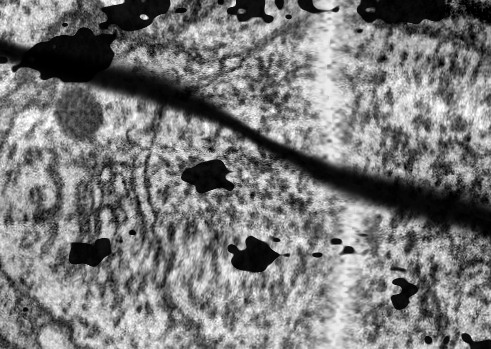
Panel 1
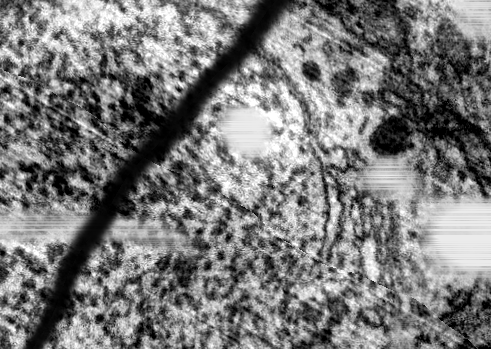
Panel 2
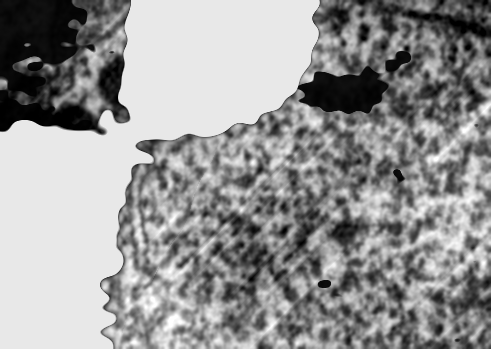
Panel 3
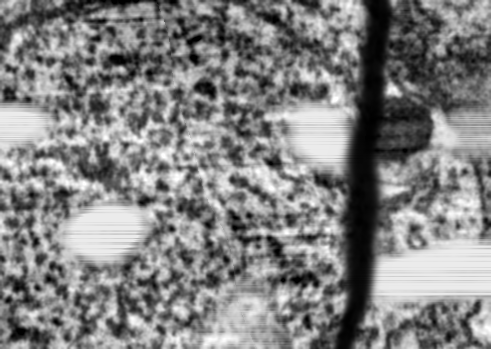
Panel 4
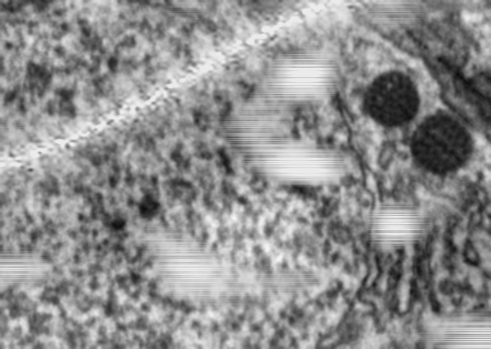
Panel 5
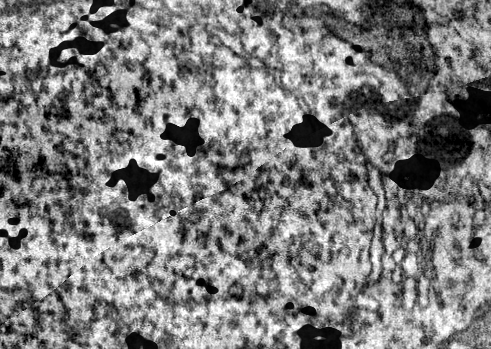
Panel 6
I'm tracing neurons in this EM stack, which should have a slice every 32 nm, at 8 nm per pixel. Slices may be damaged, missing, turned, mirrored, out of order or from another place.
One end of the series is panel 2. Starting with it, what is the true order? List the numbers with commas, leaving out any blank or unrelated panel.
2, 1, 3, 6, 5, 4

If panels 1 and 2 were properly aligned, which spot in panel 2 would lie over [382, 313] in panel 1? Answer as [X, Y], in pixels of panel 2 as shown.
[105, 322]

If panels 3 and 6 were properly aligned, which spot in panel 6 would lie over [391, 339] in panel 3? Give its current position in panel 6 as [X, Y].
[108, 310]

